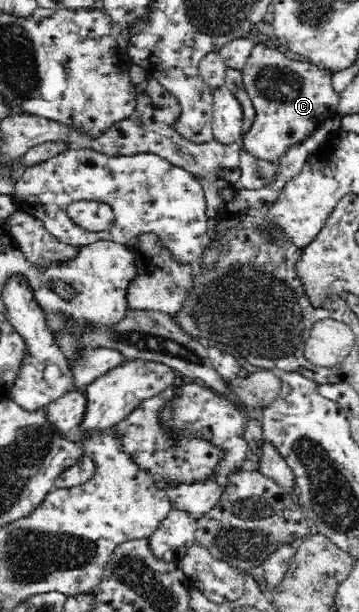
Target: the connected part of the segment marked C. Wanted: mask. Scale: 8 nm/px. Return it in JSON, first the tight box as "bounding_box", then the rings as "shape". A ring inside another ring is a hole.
{"bounding_box":[242,41,339,162],"shape":[[[262,41],[253,48],[247,65],[242,69],[243,83],[257,110],[257,117],[251,129],[244,135],[244,144],[255,157],[273,162],[290,145],[307,137],[309,131],[317,129],[325,119],[338,115],[336,107],[339,101],[337,92],[331,87],[331,75],[327,71],[309,63],[286,58],[280,47],[274,49]]]}

